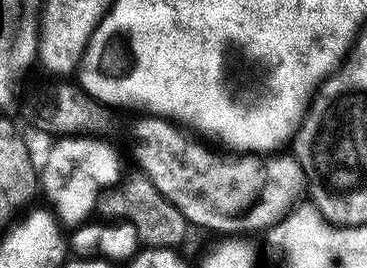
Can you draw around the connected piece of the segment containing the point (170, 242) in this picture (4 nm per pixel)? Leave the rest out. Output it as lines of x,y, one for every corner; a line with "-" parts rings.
125,177
119,184
104,190
98,199
99,213
104,213
108,220
129,222
145,247
157,250
180,248
190,231
190,223
174,204
170,204
170,200
166,200
166,196
162,196
162,192
158,192
158,188
154,188
149,178
135,177

